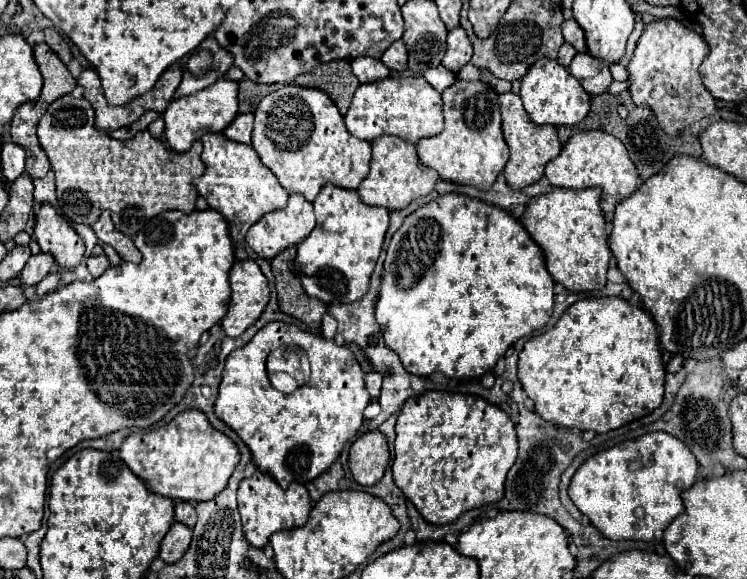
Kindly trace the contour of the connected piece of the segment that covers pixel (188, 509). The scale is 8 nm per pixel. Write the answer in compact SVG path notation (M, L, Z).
M176 502L174 506L174 518L180 524L186 524L188 528L192 528L196 524L196 510L192 502Z

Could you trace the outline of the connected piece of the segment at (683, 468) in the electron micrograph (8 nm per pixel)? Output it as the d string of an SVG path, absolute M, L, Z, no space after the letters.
M652 432L644 434L642 438L622 442L614 448L602 450L588 458L580 470L574 474L572 484L570 484L570 498L574 506L590 518L590 522L610 540L644 540L650 542L658 538L664 528L684 512L684 504L680 494L688 490L696 482L696 472L698 472L698 462L688 450L688 446L666 432Z

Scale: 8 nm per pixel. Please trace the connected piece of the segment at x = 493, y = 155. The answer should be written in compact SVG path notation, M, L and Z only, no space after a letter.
M456 80L450 88L442 92L444 100L444 130L438 136L422 138L418 148L418 158L428 168L436 170L446 182L474 186L486 190L498 178L508 162L508 146L502 136L498 94L492 86L482 82Z

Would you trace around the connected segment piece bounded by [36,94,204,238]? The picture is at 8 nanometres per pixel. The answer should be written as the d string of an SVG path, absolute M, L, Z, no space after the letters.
M72 94L50 104L36 126L36 134L56 172L58 210L72 224L94 224L102 210L110 210L116 228L134 238L144 222L160 212L180 210L188 214L194 210L198 190L192 180L204 172L200 140L182 154L168 150L148 130L126 142L114 140L96 128L90 102Z

